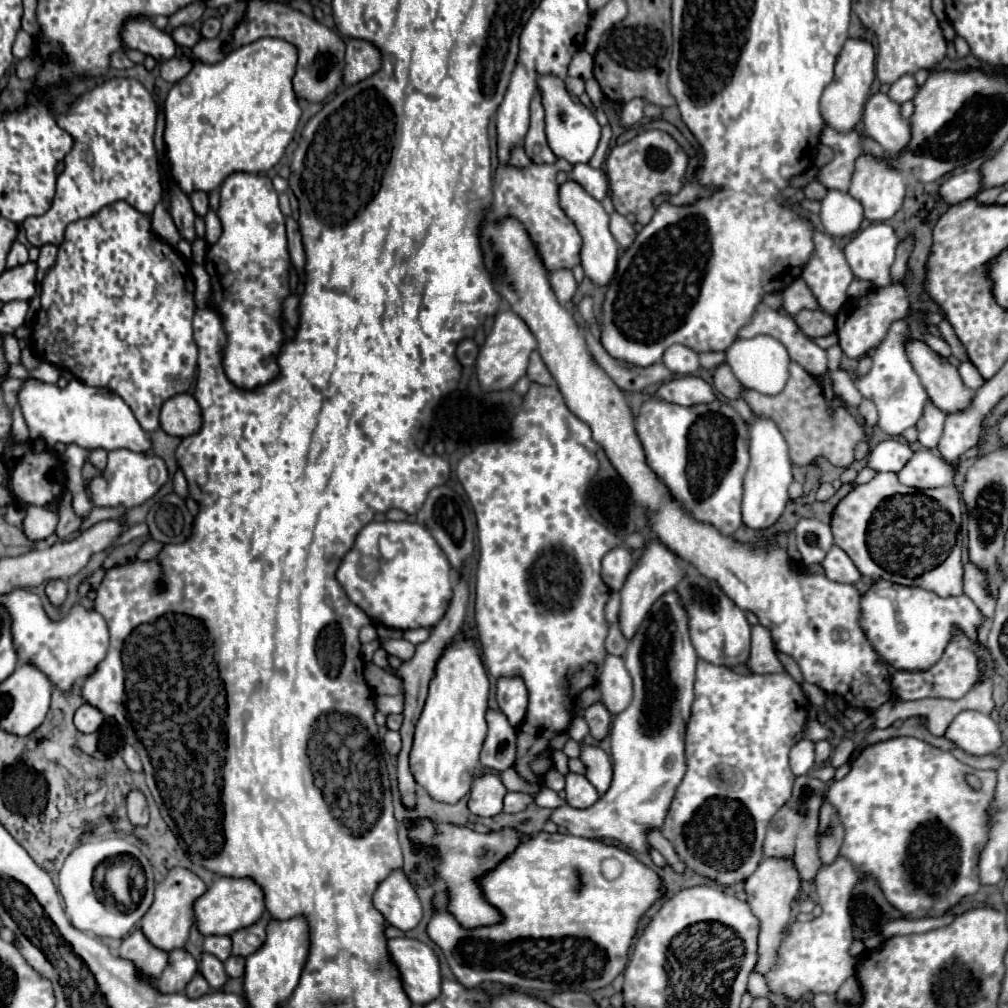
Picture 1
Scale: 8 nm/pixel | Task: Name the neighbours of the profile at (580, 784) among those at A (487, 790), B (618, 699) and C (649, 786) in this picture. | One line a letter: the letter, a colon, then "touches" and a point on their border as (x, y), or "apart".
A: apart
B: apart
C: touches (580, 808)

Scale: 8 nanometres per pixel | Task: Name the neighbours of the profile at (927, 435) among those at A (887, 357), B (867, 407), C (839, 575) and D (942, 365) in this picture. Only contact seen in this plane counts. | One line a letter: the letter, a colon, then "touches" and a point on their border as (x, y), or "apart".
A: touches (922, 413)
B: apart
C: apart
D: touches (937, 407)

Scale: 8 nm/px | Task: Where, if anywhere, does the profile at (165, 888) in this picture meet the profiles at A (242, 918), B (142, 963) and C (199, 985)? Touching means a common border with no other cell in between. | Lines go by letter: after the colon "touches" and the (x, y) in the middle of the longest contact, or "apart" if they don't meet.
A: touches (194, 904)
B: touches (151, 942)
C: apart

